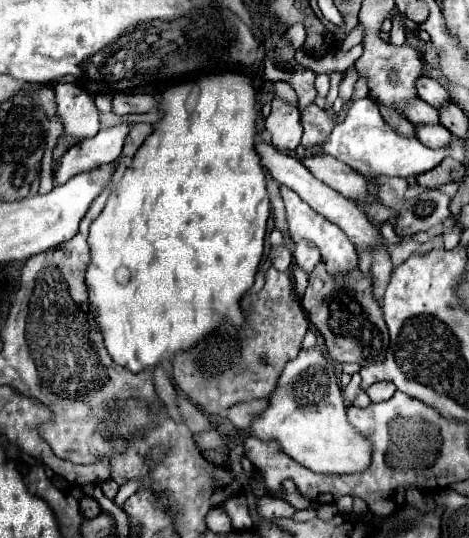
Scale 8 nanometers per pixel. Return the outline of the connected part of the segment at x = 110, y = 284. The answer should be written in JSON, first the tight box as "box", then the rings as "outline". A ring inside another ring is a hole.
{"box":[87,69,269,373],"outline":[[[225,69],[219,73],[203,75],[195,81],[181,81],[181,83],[165,87],[159,99],[159,107],[161,107],[159,111],[163,111],[163,117],[155,123],[151,137],[147,137],[145,145],[141,145],[141,149],[135,153],[133,163],[125,171],[123,178],[113,189],[113,193],[109,195],[105,209],[89,227],[87,241],[91,247],[91,265],[87,269],[87,287],[89,287],[89,297],[91,297],[91,309],[95,313],[95,321],[99,321],[99,329],[103,329],[105,347],[111,359],[117,365],[123,365],[133,373],[141,371],[139,363],[143,367],[155,367],[163,357],[173,355],[179,349],[189,349],[195,341],[199,341],[199,337],[207,335],[223,319],[229,319],[235,325],[243,325],[243,311],[239,309],[239,299],[245,295],[247,289],[253,287],[255,273],[264,254],[267,217],[269,217],[265,169],[261,165],[261,157],[255,151],[255,137],[257,137],[255,105],[257,105],[257,99],[255,99],[255,89],[251,85],[251,79],[245,73],[233,71],[233,69]],[[123,269],[127,269],[129,275],[117,275]]]}

